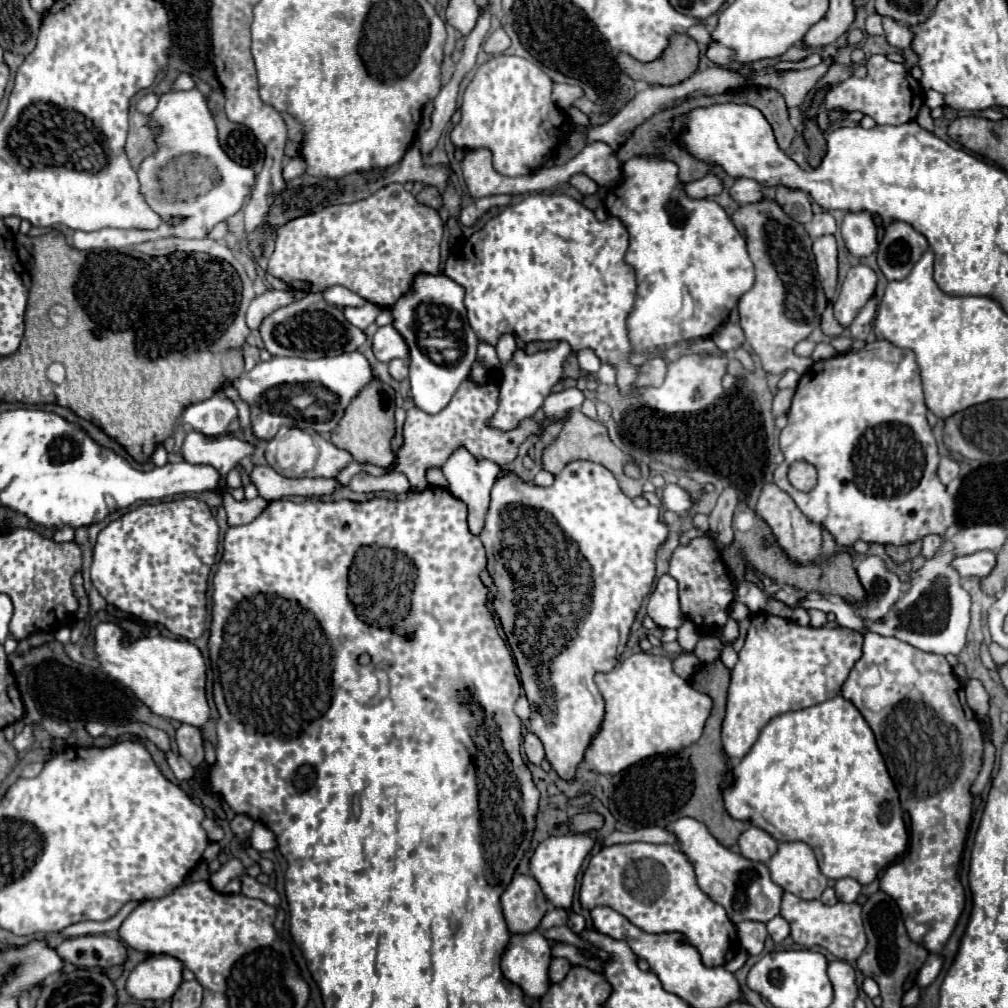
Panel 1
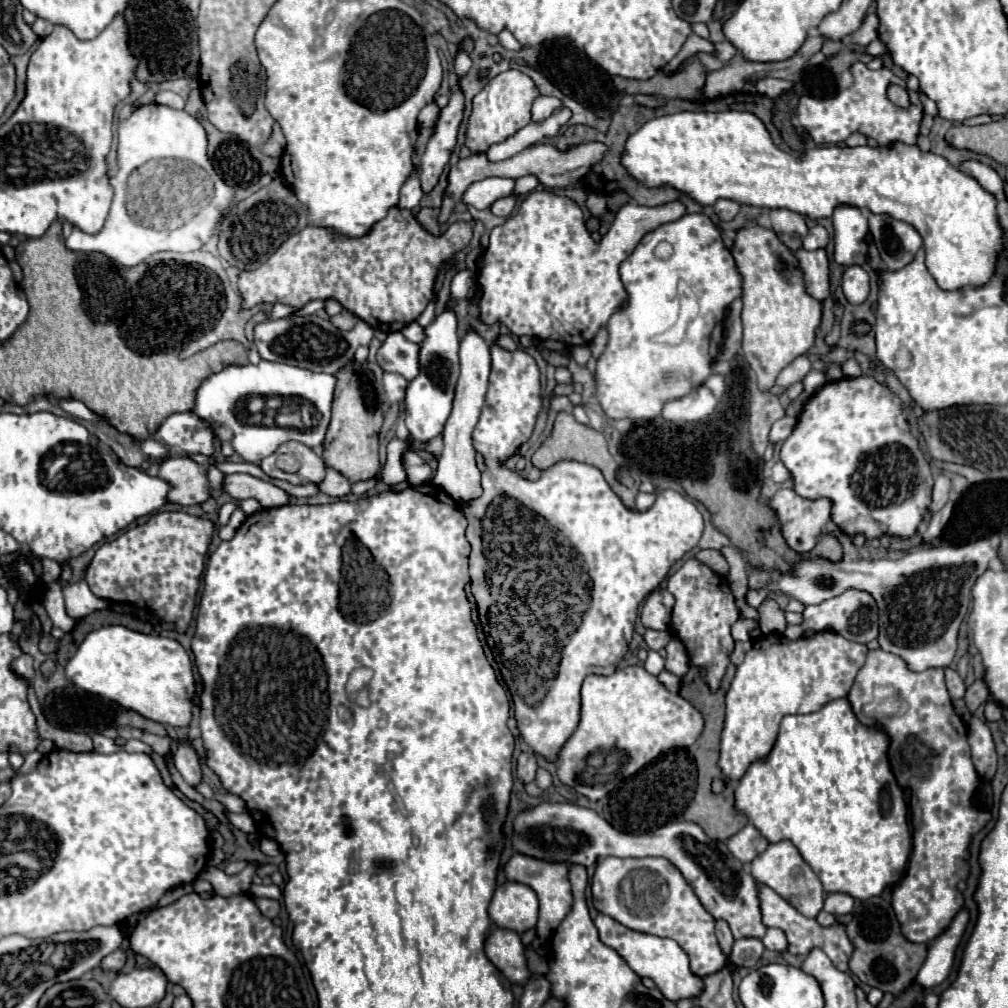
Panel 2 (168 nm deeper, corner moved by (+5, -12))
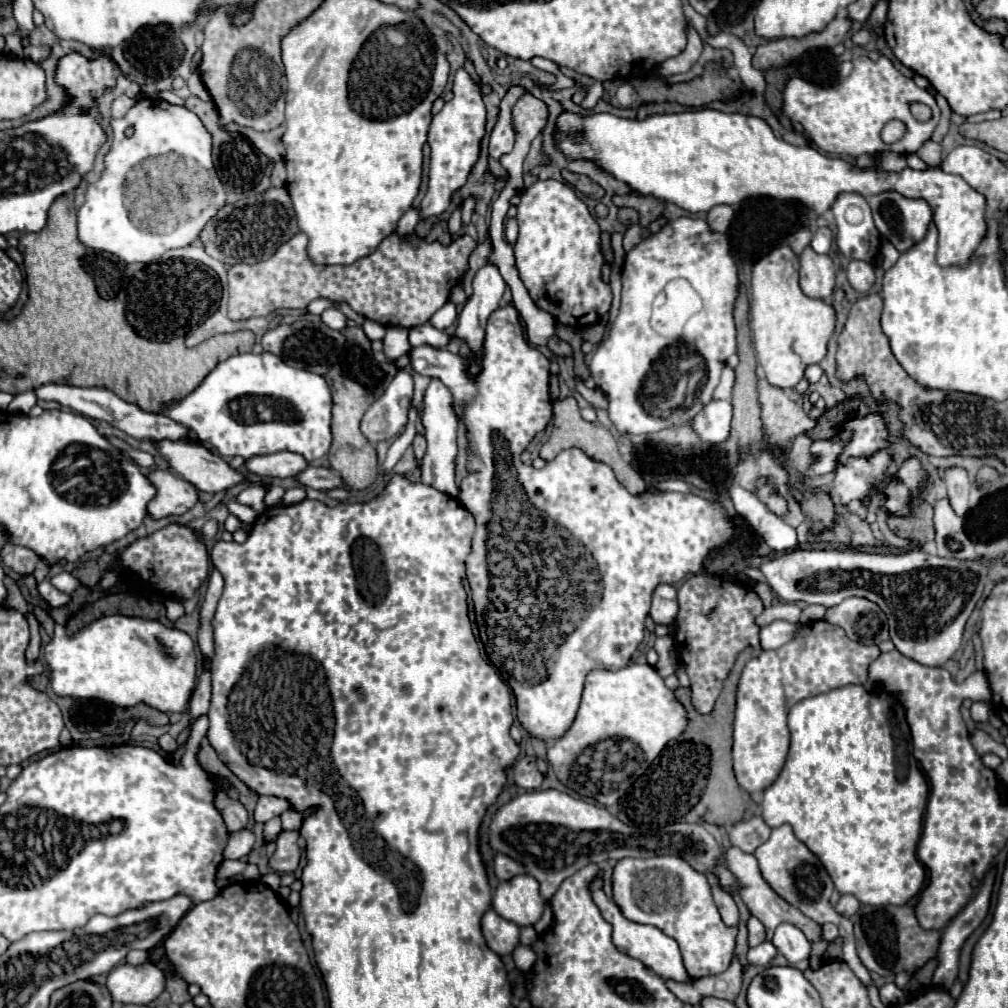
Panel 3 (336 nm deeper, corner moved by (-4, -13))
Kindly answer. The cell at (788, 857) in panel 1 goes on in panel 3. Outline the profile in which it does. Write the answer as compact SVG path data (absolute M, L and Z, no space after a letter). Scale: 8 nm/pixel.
M781 825L781 827L775 827L771 829L771 837L759 845L759 849L755 849L753 853L759 861L759 869L761 869L761 875L763 879L769 883L769 887L779 895L783 897L789 905L793 905L795 909L799 909L803 915L807 915L809 919L817 921L817 923L835 923L839 927L839 937L843 941L843 961L851 967L851 971L865 983L869 985L871 983L871 975L869 971L863 967L861 959L857 957L855 953L855 937L853 937L853 925L847 917L839 915L829 899L831 899L831 893L833 893L833 881L831 877L827 875L825 867L821 865L821 861L817 859L815 853L811 853L807 849L805 843L801 843L795 835L793 835L793 829L791 825Z

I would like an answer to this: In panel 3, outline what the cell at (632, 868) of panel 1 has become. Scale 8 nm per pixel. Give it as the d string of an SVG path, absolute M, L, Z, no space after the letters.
M681 857L621 859L613 871L613 899L629 921L659 927L679 943L691 979L723 973L735 953L739 927L727 927L713 903L707 877Z

